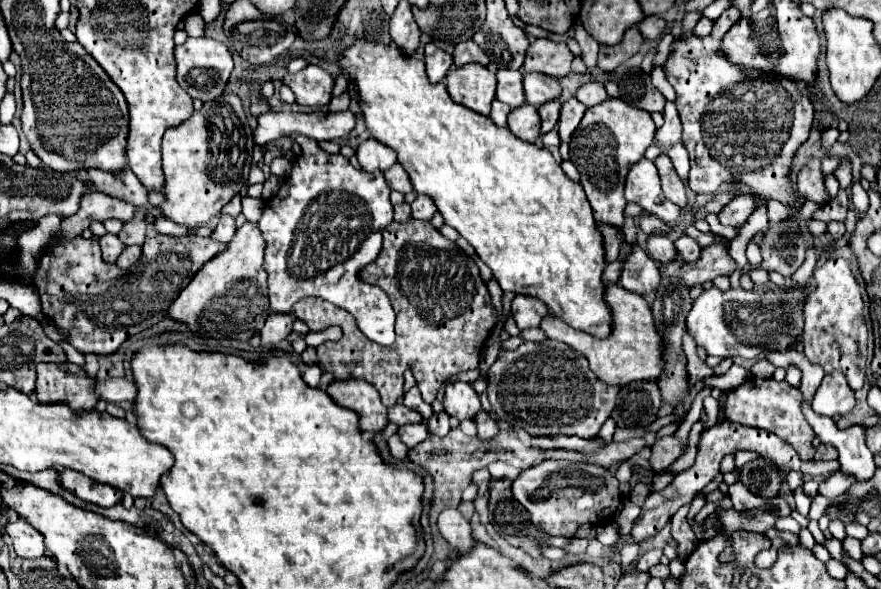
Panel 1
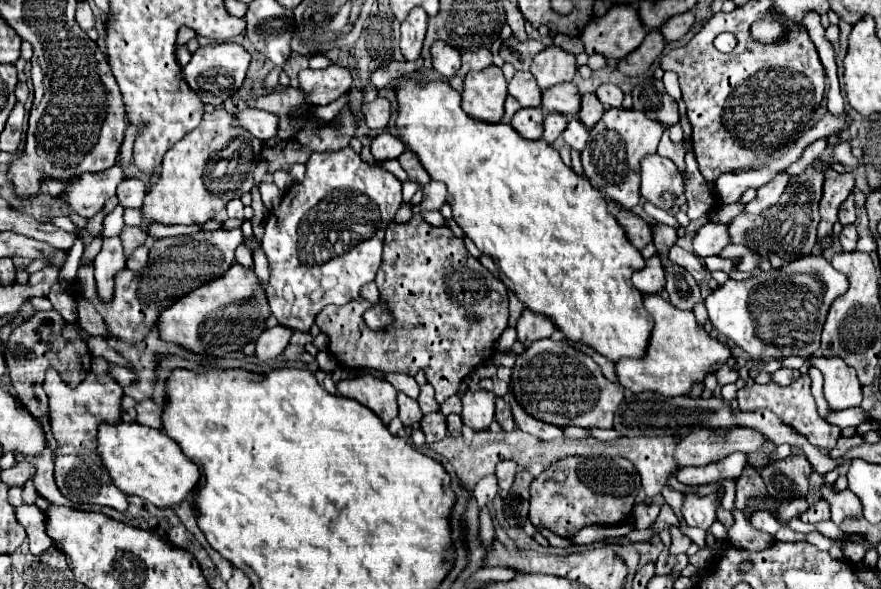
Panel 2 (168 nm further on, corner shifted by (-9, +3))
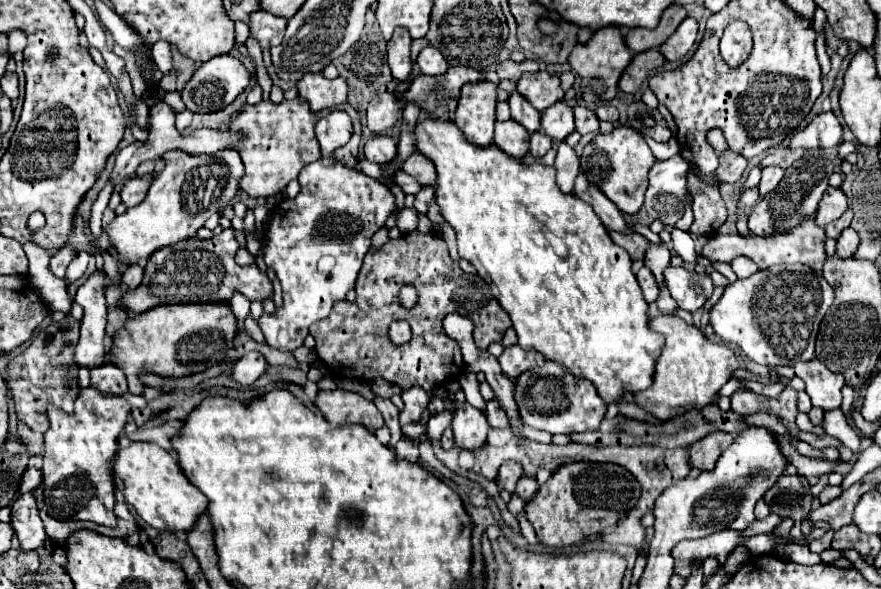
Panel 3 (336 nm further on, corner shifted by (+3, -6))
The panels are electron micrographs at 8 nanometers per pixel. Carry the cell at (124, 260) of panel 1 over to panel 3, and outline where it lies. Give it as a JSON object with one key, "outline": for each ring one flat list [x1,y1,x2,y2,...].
{"outline":[[136,264,136,266,126,268,126,272,122,274,122,282,124,282,130,290,134,290,134,288,138,288,138,284,142,284,142,276,144,276,144,268]]}

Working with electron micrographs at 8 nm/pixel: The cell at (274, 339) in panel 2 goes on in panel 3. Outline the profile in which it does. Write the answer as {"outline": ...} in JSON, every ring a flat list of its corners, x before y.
{"outline":[[248,352,244,358,240,358,236,362,236,366,232,370,232,378,240,386,250,386,266,372,266,368,268,368,268,364,258,352]]}

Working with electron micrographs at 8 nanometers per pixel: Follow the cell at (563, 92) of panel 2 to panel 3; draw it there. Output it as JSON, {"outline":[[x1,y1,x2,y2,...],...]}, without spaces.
{"outline":[[558,102,542,114,542,132,546,132,552,140,564,142,568,134,574,132,574,114,572,108,564,102]]}

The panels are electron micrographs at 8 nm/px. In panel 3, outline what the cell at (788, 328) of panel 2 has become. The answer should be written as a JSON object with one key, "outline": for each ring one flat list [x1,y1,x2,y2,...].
{"outline":[[792,264,790,268,774,266,728,284,710,312,710,324,722,342,740,346,750,360,770,368,794,366,796,362,814,358,818,326,832,300,834,290,812,268,802,264]]}

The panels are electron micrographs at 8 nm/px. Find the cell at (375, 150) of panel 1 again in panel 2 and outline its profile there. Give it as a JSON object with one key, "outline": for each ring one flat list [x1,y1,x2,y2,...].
{"outline":[[380,133,374,141,372,141,372,155,378,161,384,159,398,159,404,153,404,143,390,135,390,133]]}

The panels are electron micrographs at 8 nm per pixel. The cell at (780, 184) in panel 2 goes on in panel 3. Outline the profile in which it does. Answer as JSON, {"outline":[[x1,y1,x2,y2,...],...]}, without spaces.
{"outline":[[768,166,762,170,762,180,760,180,760,196,766,196,770,190,778,186,778,182,784,176,784,168,780,166]]}

